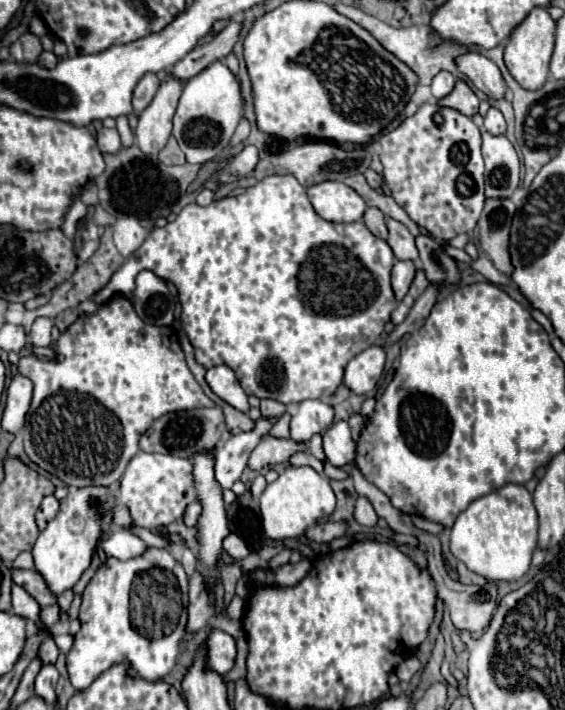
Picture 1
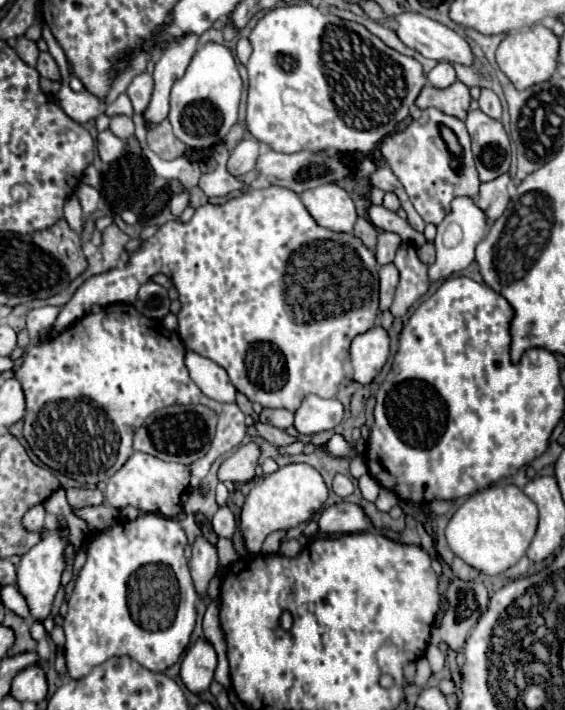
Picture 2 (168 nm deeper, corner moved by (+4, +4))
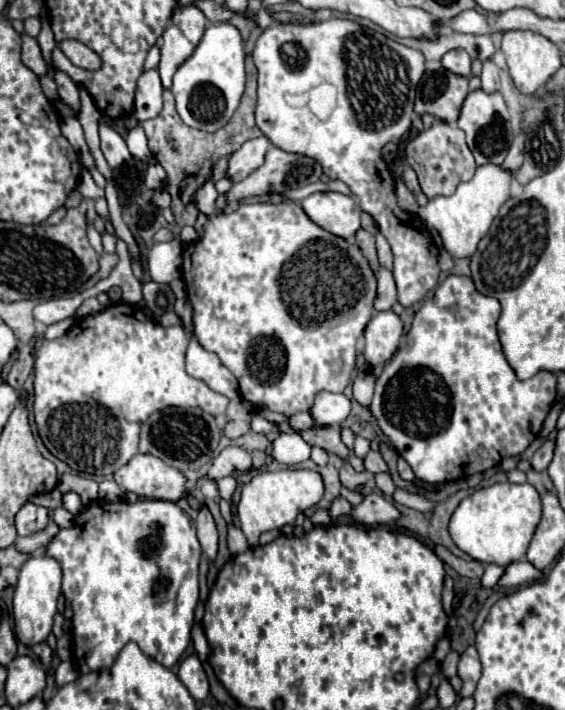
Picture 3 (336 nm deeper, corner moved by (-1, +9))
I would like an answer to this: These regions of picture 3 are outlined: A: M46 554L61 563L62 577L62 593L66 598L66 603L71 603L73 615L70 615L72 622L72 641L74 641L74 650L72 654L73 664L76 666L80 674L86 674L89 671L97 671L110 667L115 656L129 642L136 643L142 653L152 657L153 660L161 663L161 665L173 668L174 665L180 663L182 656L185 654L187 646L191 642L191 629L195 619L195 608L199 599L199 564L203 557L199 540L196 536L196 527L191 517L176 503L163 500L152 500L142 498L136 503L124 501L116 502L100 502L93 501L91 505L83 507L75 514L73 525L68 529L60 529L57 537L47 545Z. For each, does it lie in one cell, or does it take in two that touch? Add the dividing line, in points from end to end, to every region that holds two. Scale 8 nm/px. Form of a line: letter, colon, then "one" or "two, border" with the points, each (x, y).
A: one

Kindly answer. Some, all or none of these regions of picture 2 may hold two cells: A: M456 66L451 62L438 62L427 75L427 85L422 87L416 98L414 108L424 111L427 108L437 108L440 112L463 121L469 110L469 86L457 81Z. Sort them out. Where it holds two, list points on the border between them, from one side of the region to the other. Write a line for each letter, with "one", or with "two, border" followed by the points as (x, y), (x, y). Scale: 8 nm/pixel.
A: two, border (456, 81), (446, 87), (436, 87), (427, 83)

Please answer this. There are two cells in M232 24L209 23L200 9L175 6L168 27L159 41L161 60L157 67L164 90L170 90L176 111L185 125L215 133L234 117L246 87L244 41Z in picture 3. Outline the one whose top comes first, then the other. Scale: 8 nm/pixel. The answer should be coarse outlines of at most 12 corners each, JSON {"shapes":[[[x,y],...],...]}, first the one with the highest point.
{"shapes":[[[193,5],[175,6],[159,41],[164,90],[208,25]],[[209,23],[171,93],[185,125],[215,133],[246,87],[244,41]]]}

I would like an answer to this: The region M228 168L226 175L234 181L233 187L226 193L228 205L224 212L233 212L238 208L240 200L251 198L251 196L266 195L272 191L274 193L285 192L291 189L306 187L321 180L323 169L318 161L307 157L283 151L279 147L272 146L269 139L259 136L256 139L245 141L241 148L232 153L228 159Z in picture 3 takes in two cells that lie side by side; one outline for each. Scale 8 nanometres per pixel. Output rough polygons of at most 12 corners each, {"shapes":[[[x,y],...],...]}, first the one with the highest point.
{"shapes":[[[259,136],[245,141],[228,159],[234,182],[264,163],[272,144]],[[270,146],[264,163],[226,193],[240,200],[322,181],[311,157]]]}

